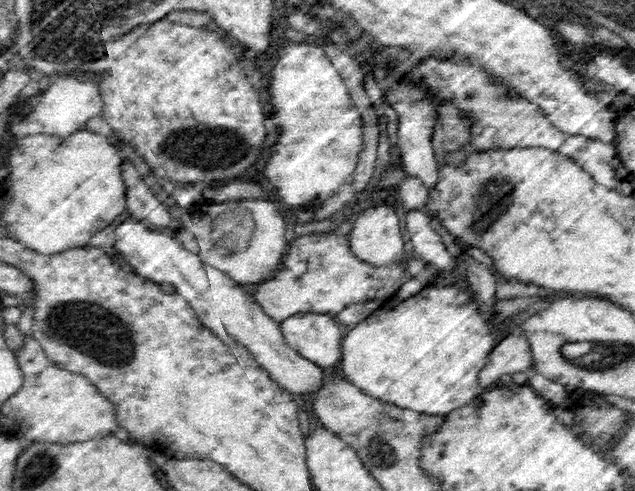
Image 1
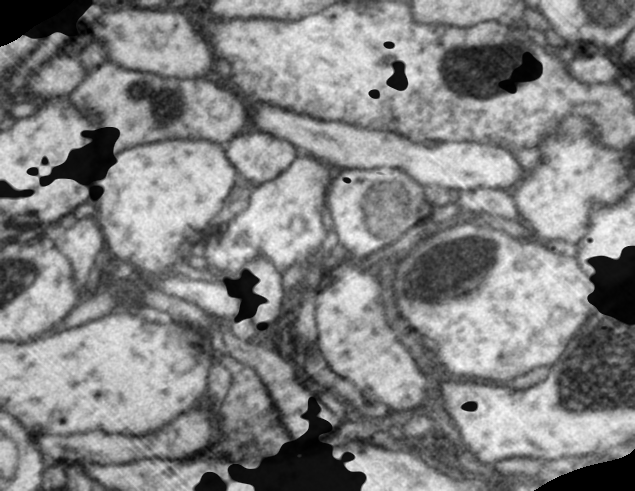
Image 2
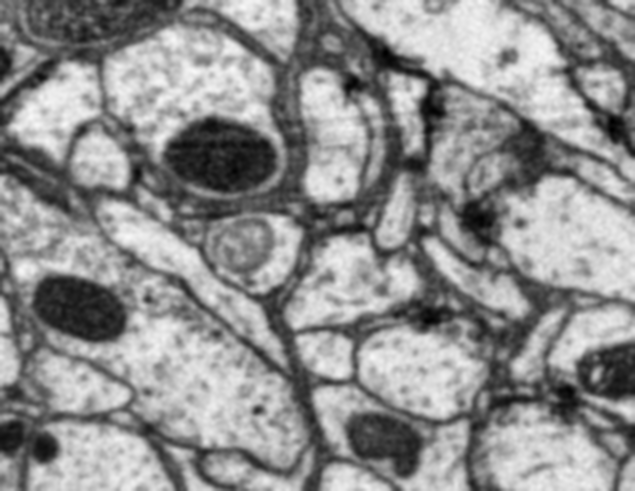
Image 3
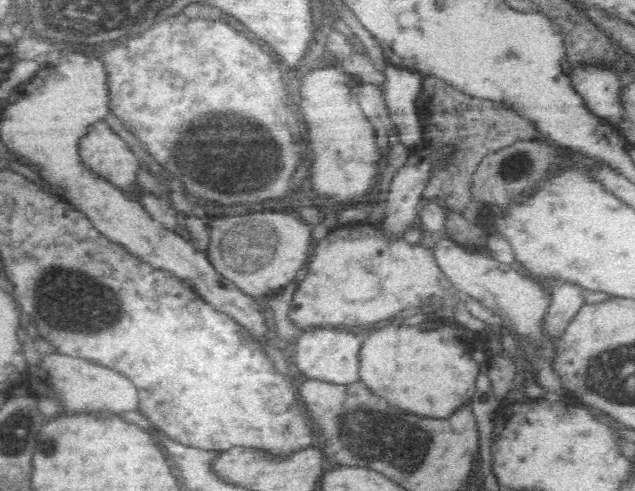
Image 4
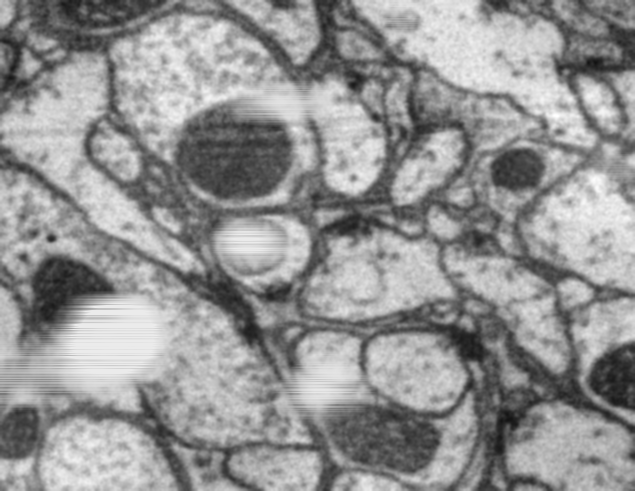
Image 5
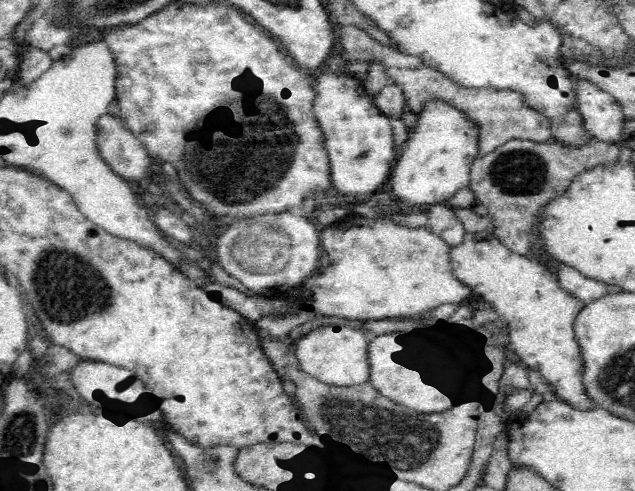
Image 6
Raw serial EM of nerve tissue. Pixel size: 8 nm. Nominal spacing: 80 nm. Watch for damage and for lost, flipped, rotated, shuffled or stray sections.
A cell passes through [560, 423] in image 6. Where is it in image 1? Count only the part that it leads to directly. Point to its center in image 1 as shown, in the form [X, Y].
[508, 441]

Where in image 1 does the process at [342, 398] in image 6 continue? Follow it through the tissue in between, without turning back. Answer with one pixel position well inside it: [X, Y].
[388, 439]

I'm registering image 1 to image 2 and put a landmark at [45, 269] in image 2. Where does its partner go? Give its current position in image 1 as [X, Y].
[560, 348]

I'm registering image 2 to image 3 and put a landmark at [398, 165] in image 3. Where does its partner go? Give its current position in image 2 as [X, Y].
[288, 355]

